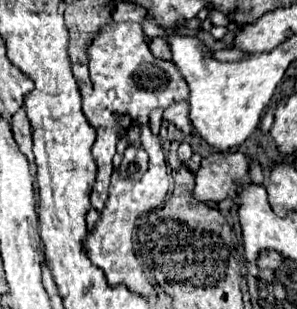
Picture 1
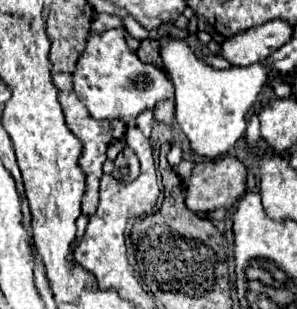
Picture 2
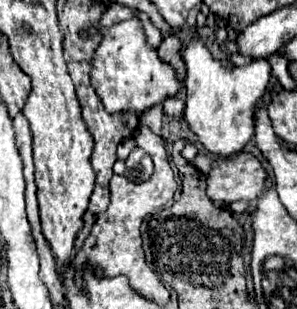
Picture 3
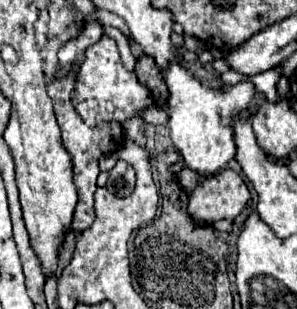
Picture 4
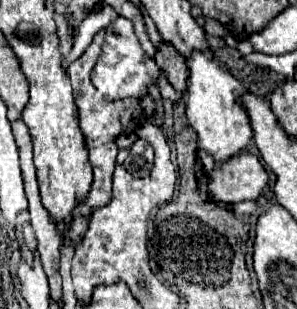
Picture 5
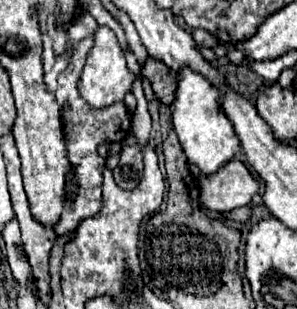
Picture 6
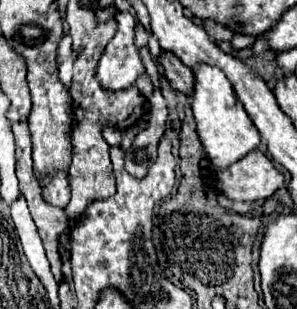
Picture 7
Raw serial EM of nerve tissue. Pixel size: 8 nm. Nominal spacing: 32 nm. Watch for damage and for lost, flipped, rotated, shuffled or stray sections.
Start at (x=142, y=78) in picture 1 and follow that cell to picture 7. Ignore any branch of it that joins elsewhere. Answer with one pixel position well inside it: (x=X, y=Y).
(x=120, y=66)

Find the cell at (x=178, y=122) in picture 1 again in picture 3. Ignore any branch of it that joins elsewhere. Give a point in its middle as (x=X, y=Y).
(x=175, y=106)

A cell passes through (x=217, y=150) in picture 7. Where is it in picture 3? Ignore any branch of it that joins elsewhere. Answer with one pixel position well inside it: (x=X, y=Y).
(x=220, y=104)

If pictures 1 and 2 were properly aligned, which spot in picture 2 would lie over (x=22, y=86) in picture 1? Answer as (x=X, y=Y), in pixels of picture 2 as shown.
(x=0, y=95)

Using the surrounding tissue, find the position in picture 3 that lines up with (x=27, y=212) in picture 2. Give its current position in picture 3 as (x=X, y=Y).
(x=33, y=200)

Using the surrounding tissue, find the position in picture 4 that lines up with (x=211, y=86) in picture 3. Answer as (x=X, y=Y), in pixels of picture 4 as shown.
(x=195, y=101)

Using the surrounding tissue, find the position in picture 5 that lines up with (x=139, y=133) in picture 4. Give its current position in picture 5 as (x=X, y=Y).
(x=157, y=114)

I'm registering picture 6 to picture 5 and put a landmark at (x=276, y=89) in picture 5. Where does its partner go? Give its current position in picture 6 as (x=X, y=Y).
(x=262, y=96)

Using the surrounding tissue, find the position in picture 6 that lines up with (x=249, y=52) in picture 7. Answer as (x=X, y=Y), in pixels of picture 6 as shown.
(x=232, y=61)

